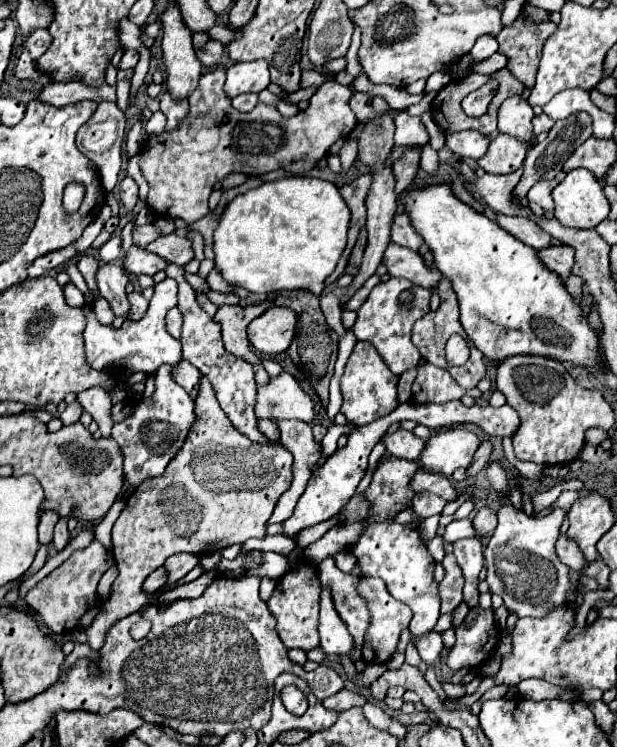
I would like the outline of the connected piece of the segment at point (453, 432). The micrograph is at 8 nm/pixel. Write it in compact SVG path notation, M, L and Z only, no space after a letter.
M465 427L437 431L425 441L419 455L421 469L451 477L455 469L467 467L479 447L479 437Z

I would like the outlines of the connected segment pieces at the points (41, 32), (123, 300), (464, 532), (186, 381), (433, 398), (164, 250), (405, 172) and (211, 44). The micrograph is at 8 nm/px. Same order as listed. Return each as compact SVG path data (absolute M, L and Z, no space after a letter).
M37 29L35 33L31 33L31 37L27 39L27 49L29 49L31 57L39 59L49 49L51 41L53 41L53 37L47 29Z
M107 263L97 271L97 283L99 283L99 291L101 295L111 303L111 309L117 317L127 317L129 313L129 301L127 301L127 275L123 273L121 265L115 263Z
M465 517L465 519L461 519L461 521L449 523L447 529L445 529L443 539L449 541L449 543L455 543L457 539L463 539L463 537L475 537L473 533L475 533L475 531L473 531L473 527L471 527L471 521Z
M181 361L179 369L175 369L175 381L179 381L179 385L191 395L191 399L197 399L197 395L199 395L199 381L201 381L199 369L195 369L187 361Z
M431 363L417 367L417 379L413 383L413 401L415 403L447 403L461 399L465 389L455 383L455 379Z
M171 233L167 237L157 237L157 241L149 243L145 249L163 257L167 263L175 263L175 265L181 265L181 267L193 259L191 241L181 239L175 233Z
M417 147L405 151L395 163L393 163L393 173L395 173L395 179L397 179L397 187L395 191L403 191L417 175L419 171L419 159L421 159L421 151Z
M209 39L199 51L197 51L197 59L205 65L205 67L215 67L219 63L219 59L225 53L225 45L221 41Z

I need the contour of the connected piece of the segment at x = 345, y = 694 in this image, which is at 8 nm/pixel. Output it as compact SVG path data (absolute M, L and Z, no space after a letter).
M339 691L339 695L333 695L333 697L327 697L325 701L322 701L325 705L325 709L331 709L331 711L345 711L349 707L363 707L367 703L367 699L363 695L357 695L353 691Z

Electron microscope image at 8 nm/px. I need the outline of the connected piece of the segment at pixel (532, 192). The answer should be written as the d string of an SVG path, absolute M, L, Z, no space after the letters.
M541 179L541 181L537 181L537 183L529 189L527 199L539 203L545 211L553 211L553 197L551 197L551 193L553 193L555 185L557 185L557 181Z

